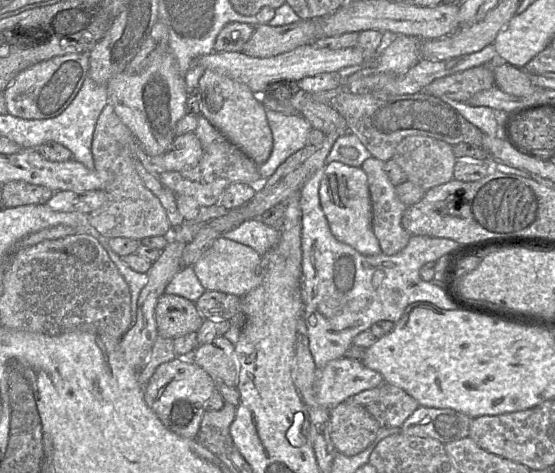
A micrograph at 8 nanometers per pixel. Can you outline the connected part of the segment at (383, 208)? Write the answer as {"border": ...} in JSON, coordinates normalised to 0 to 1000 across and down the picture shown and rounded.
{"border":[[[668,332],[649,355],[661,372],[672,493],[683,512],[686,535],[706,541],[732,522],[741,497],[723,474],[733,436],[717,421],[712,393],[692,362],[692,345]]]}

